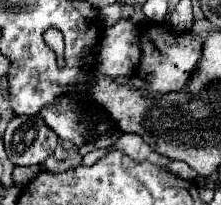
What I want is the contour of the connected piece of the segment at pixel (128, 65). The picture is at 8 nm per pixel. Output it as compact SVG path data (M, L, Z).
M120 21L104 31L100 53L98 53L98 69L108 75L132 75L138 67L140 47L138 47L138 31L130 21Z

